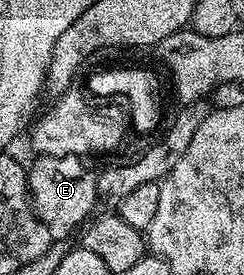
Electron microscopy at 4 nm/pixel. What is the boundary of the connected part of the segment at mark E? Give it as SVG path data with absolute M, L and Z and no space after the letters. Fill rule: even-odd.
M43 155L35 158L34 168L28 171L30 194L39 219L58 227L85 224L91 218L98 202L98 177L85 167L77 155ZM58 226L58 227L57 227Z

